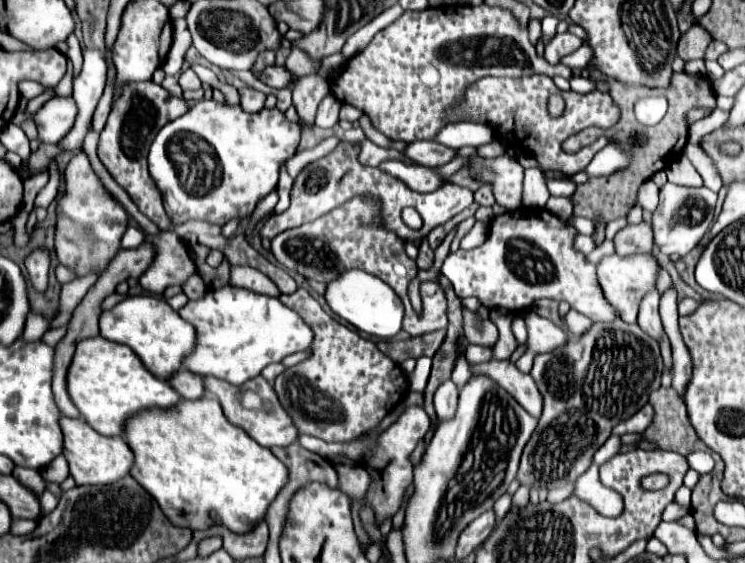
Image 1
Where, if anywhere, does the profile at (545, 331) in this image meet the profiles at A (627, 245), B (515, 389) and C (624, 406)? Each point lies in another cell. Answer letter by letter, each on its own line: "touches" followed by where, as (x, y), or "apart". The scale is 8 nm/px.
A: apart
B: touches (521, 370)
C: touches (548, 352)

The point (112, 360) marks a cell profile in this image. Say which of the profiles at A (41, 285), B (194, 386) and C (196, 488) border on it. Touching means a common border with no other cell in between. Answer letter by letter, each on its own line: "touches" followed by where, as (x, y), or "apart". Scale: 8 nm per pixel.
A: apart
B: touches (175, 390)
C: touches (141, 414)

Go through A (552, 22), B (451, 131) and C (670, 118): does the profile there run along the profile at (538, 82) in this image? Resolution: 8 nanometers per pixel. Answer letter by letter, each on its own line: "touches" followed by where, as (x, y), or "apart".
A: apart
B: touches (479, 124)
C: touches (618, 116)

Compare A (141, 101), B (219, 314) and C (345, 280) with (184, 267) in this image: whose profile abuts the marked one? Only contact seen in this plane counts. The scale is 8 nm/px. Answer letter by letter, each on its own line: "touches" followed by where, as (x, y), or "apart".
A: touches (169, 231)
B: apart
C: apart

